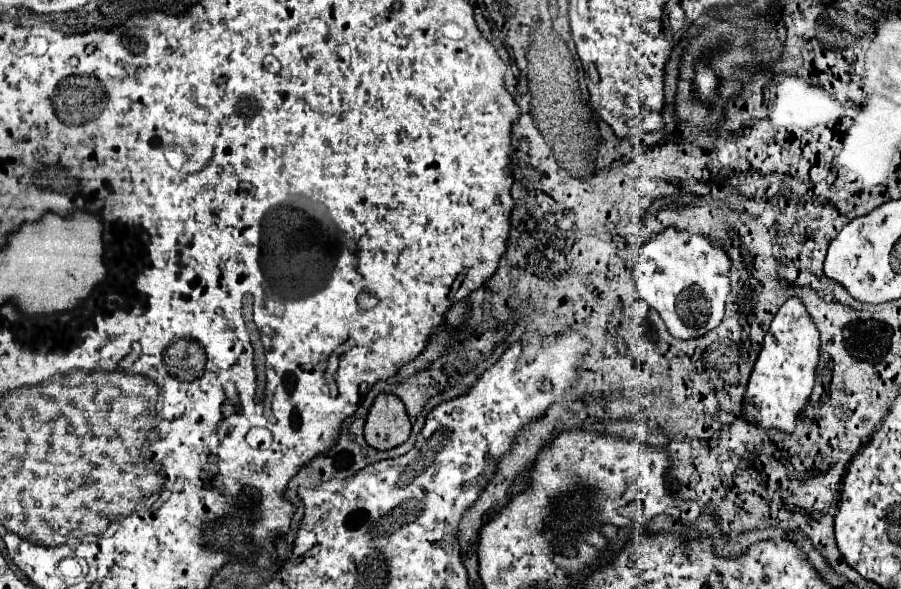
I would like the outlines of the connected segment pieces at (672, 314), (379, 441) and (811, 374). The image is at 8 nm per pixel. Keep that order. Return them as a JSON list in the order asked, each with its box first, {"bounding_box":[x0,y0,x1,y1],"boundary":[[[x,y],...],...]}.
[{"bounding_box":[635,227,731,337],"boundary":[[[665,227],[653,233],[639,249],[635,263],[637,291],[643,301],[659,311],[673,337],[701,337],[723,321],[725,303],[731,293],[731,265],[725,247],[715,245],[707,233],[683,237],[683,231]]]},{"bounding_box":[363,393,411,451],"boundary":[[[379,393],[369,409],[363,433],[367,443],[381,451],[405,443],[411,433],[411,421],[401,399],[391,393]]]},{"bounding_box":[743,297,821,431],"boundary":[[[799,297],[787,299],[783,307],[777,311],[775,319],[771,321],[771,327],[765,335],[763,347],[748,380],[743,410],[751,401],[751,419],[755,425],[759,425],[765,431],[795,431],[803,409],[809,405],[817,381],[819,349],[821,335],[815,321],[807,313],[805,303]]]}]

